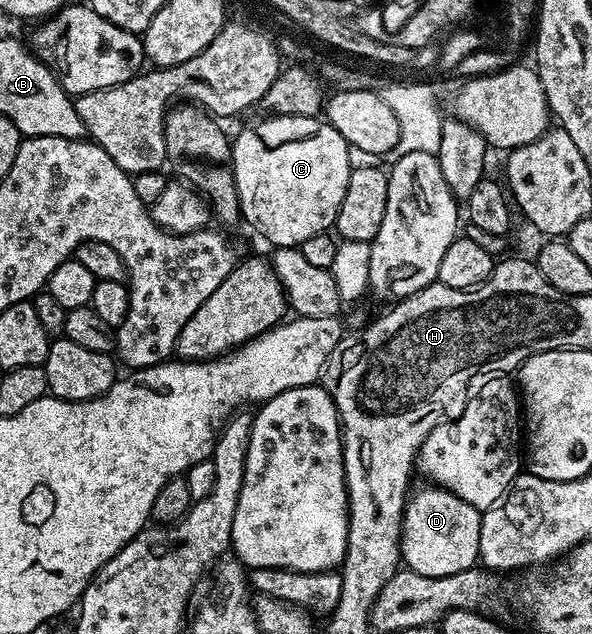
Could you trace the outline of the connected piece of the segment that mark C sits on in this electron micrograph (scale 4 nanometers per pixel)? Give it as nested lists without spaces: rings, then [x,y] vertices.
[[[274,116],[241,130],[232,140],[232,173],[240,199],[243,223],[261,232],[276,248],[295,248],[314,234],[328,232],[335,225],[342,194],[354,161],[348,157],[350,145],[327,119],[315,116]]]

